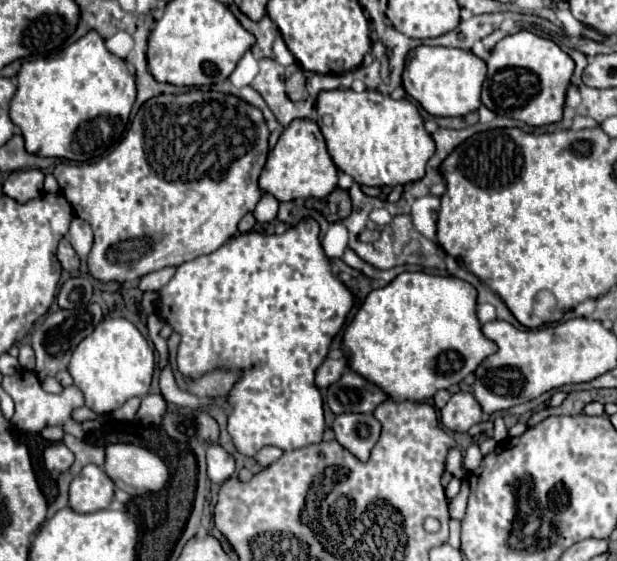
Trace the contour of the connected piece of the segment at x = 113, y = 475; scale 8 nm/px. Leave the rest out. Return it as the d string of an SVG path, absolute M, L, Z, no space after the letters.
M126 443L106 447L104 471L118 489L130 495L156 493L168 481L168 467L158 455Z

